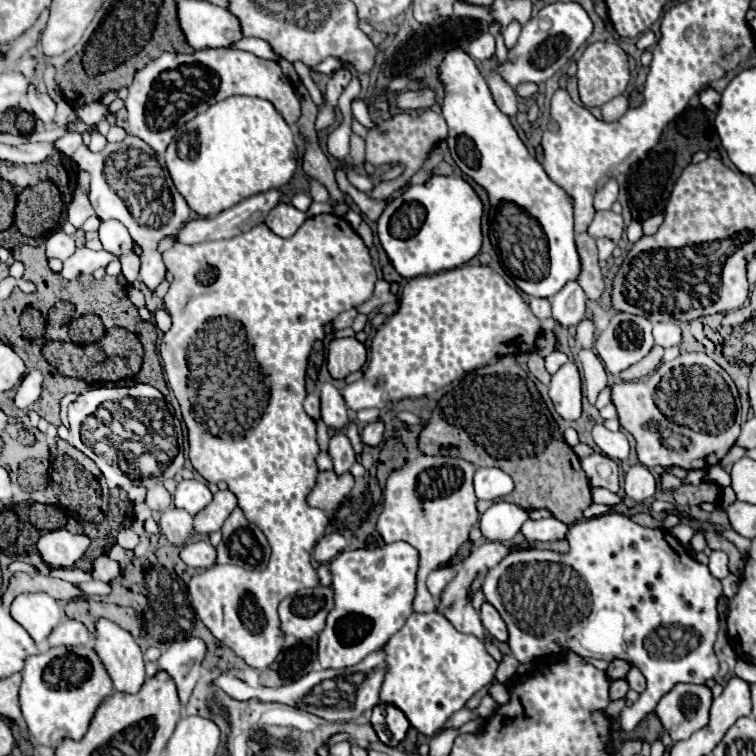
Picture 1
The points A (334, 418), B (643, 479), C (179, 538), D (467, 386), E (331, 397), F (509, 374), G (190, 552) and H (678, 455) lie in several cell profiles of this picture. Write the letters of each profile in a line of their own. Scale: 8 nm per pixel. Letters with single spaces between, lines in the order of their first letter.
A E
B
C
D F
G
H

